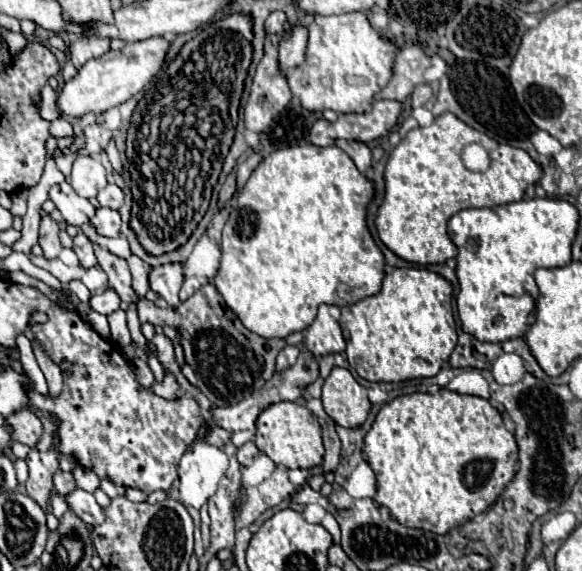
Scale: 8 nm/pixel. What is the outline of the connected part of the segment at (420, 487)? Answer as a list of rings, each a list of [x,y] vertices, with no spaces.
[[[440,389],[438,393],[410,393],[410,395],[402,395],[402,397],[396,397],[394,401],[390,401],[390,403],[386,403],[378,411],[372,429],[364,437],[364,443],[366,443],[368,463],[370,463],[372,471],[376,473],[376,479],[378,479],[378,491],[374,495],[374,501],[384,505],[384,507],[388,507],[392,517],[398,523],[402,523],[406,527],[434,531],[434,533],[448,533],[452,527],[460,525],[462,521],[472,519],[474,515],[490,511],[492,505],[496,503],[500,491],[514,479],[516,465],[518,465],[518,445],[514,441],[514,435],[504,427],[500,411],[496,407],[492,407],[492,403],[488,399],[474,397],[474,395],[460,395],[460,393],[454,393],[454,391],[448,391],[448,389]]]

